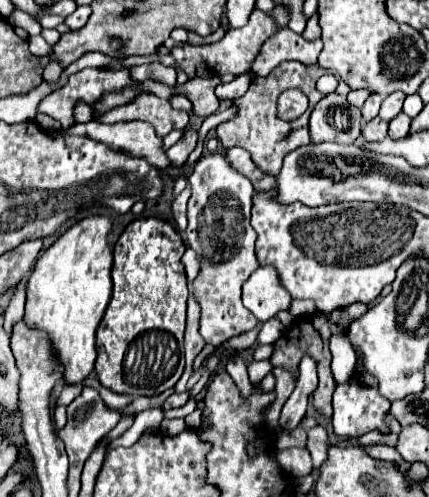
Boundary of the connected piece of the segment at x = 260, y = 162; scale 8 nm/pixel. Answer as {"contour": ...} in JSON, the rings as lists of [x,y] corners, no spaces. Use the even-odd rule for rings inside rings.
{"contour":[[[284,61],[276,69],[272,69],[270,75],[266,75],[266,77],[252,77],[252,83],[250,83],[248,91],[240,99],[234,101],[240,107],[236,119],[220,123],[216,127],[216,135],[218,135],[218,141],[222,143],[222,147],[224,149],[228,149],[228,147],[242,147],[242,149],[246,149],[252,155],[252,161],[254,161],[254,165],[258,169],[262,169],[264,173],[276,177],[278,169],[282,167],[282,157],[286,153],[310,143],[308,117],[310,117],[314,105],[322,99],[322,93],[316,91],[316,81],[324,73],[326,71],[320,69],[318,65],[304,65],[300,61]],[[292,87],[300,89],[308,97],[310,105],[308,105],[306,113],[302,113],[298,119],[282,121],[276,115],[276,101],[278,101],[278,95],[282,91],[292,89]]]}

